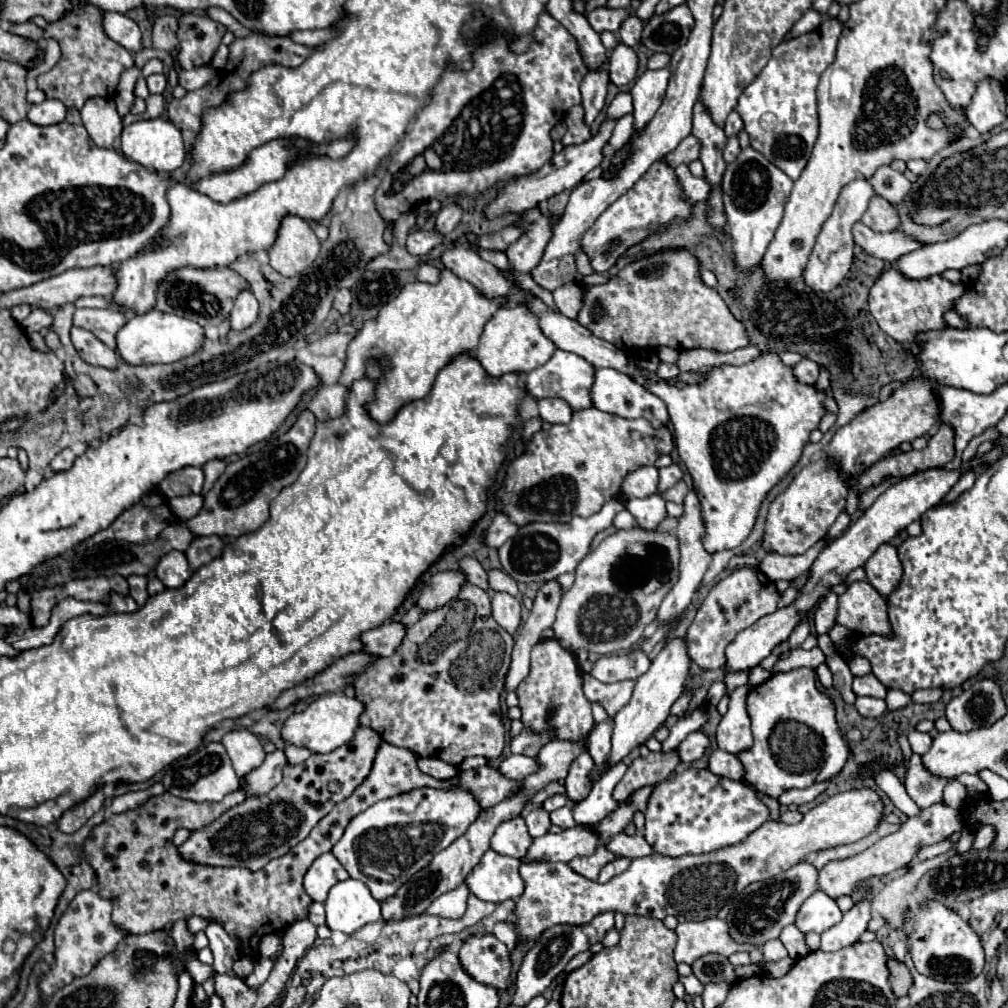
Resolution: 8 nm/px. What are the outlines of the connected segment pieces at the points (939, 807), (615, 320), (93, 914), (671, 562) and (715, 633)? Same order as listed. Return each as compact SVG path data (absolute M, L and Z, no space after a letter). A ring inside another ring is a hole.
M936 803L928 809L922 809L918 817L910 817L906 823L902 823L902 827L896 833L890 833L890 835L882 837L870 849L866 849L866 851L862 851L854 857L848 857L848 859L826 863L818 873L820 891L824 891L826 895L832 895L832 897L852 895L860 887L860 883L868 881L870 877L888 875L888 873L908 865L914 859L914 855L920 847L944 841L954 831L960 831L960 813L958 813L958 809L950 809L946 803Z
M684 249L680 251L660 251L638 259L624 267L616 277L612 277L606 285L594 285L586 289L584 307L578 315L578 323L588 327L596 337L614 343L618 349L626 353L634 351L654 351L658 345L666 345L672 349L714 349L714 351L736 351L750 345L750 337L746 337L746 325L738 321L724 299L716 289L706 287L698 277L698 261Z
M82 891L76 895L76 899L70 903L68 911L62 915L62 919L56 925L54 933L54 943L56 943L56 967L50 969L42 979L40 979L40 989L42 997L48 999L54 991L60 987L68 985L74 977L90 973L90 969L108 953L114 951L116 943L126 935L124 929L118 929L110 923L110 913L112 913L112 901L98 897L94 891Z
M634 527L606 537L578 563L574 585L562 595L558 605L552 625L554 639L568 651L586 649L590 655L632 649L640 641L644 627L654 619L654 613L658 613L662 597L678 581L678 561L676 535Z
M742 567L732 571L728 577L720 579L704 599L702 607L696 613L696 619L686 631L686 643L690 659L702 667L702 669L720 669L726 665L724 649L734 637L756 623L760 617L776 611L776 603L780 599L780 593L774 587L774 581L770 581L760 569Z

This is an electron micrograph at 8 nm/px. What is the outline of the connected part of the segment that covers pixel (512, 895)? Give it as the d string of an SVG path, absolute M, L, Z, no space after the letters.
M486 851L480 863L466 877L470 893L482 901L502 903L506 899L518 899L524 889L524 881L518 873L520 859Z

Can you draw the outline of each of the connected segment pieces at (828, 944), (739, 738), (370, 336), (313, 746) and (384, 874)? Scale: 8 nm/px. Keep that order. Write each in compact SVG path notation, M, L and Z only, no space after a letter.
M864 899L856 903L848 913L844 913L844 919L838 925L830 927L820 935L820 949L832 953L854 945L866 931L868 921L870 921L870 901Z
M742 685L730 693L728 713L722 717L716 731L718 747L734 755L752 745L750 715L746 713L746 693L750 693L750 689L750 685Z
M440 269L438 283L414 281L388 301L376 319L364 323L358 335L348 345L348 359L340 383L350 387L352 381L364 377L368 357L386 357L390 371L376 389L376 401L368 405L372 419L386 423L408 401L422 399L432 389L438 371L458 353L478 347L478 337L486 321L502 307L502 301L478 293L474 285L462 281L454 271Z
M344 693L322 695L314 699L304 713L294 713L288 717L282 729L282 737L286 739L286 743L306 747L312 753L330 753L354 739L354 733L360 725L358 717L362 715L362 709L366 709L366 705L362 705L362 701L358 701L356 697L350 699Z
M422 787L410 793L394 795L370 805L356 815L342 839L332 847L336 859L350 877L362 881L374 899L384 901L398 891L414 873L430 863L434 853L450 847L478 819L482 807L474 793L466 789L432 789Z

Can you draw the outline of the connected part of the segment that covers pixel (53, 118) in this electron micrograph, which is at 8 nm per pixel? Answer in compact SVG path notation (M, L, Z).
M46 99L38 105L32 105L28 111L28 121L34 125L54 125L66 119L66 107L58 99Z

